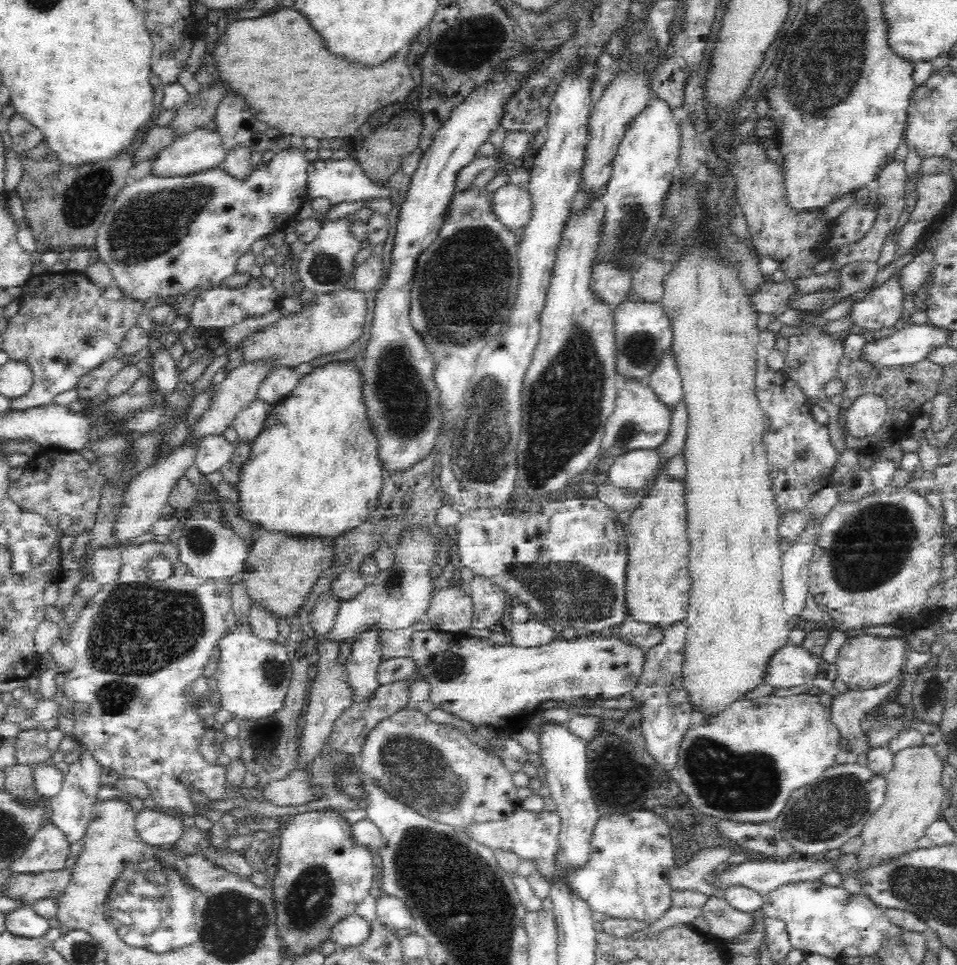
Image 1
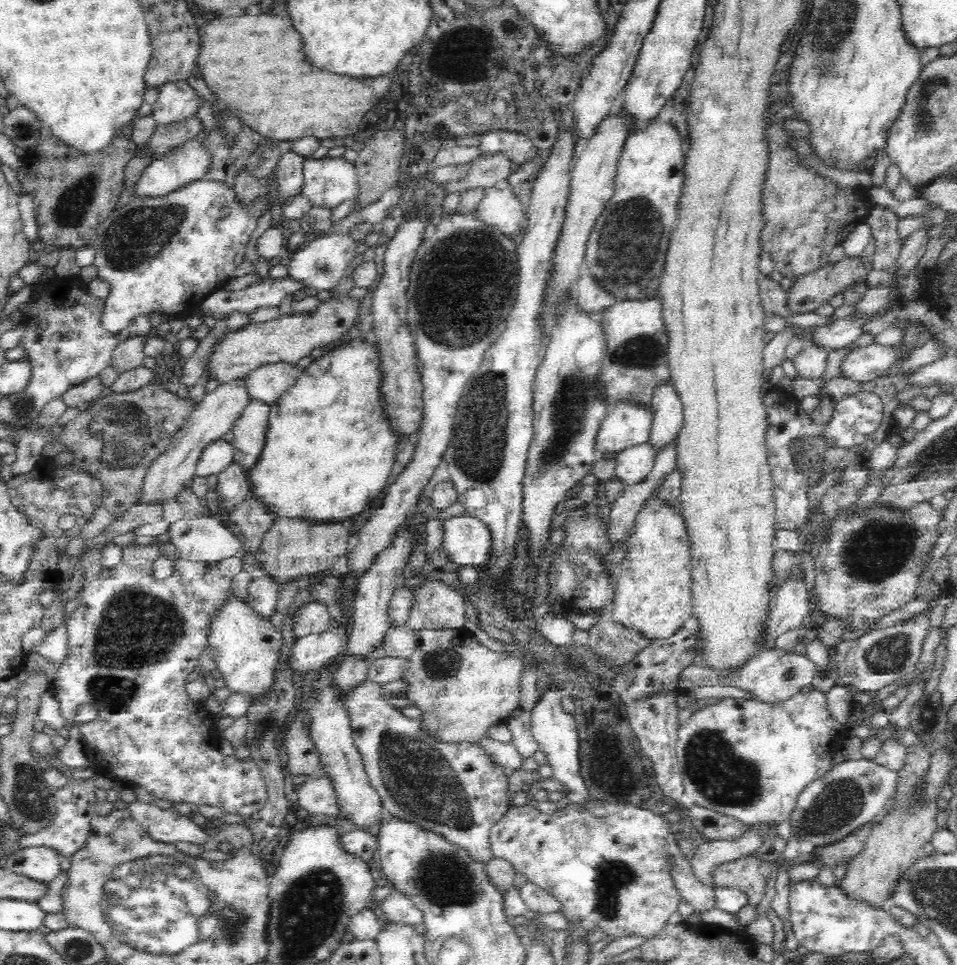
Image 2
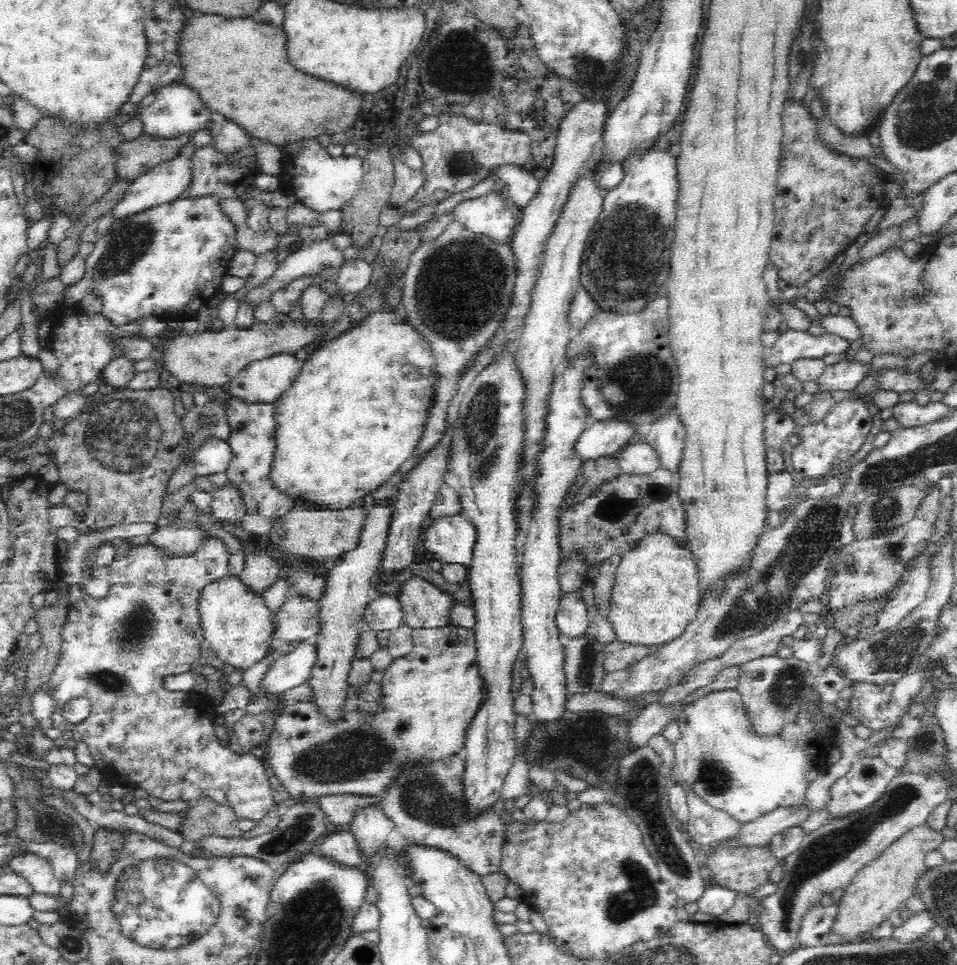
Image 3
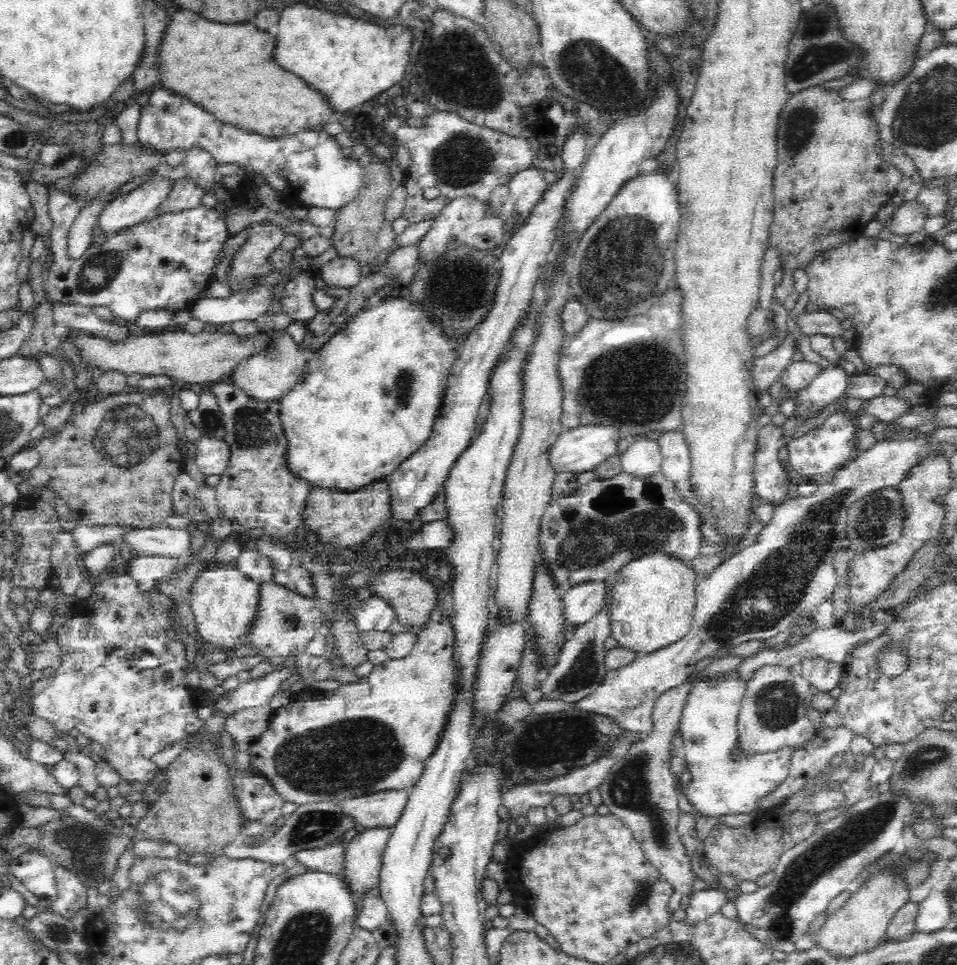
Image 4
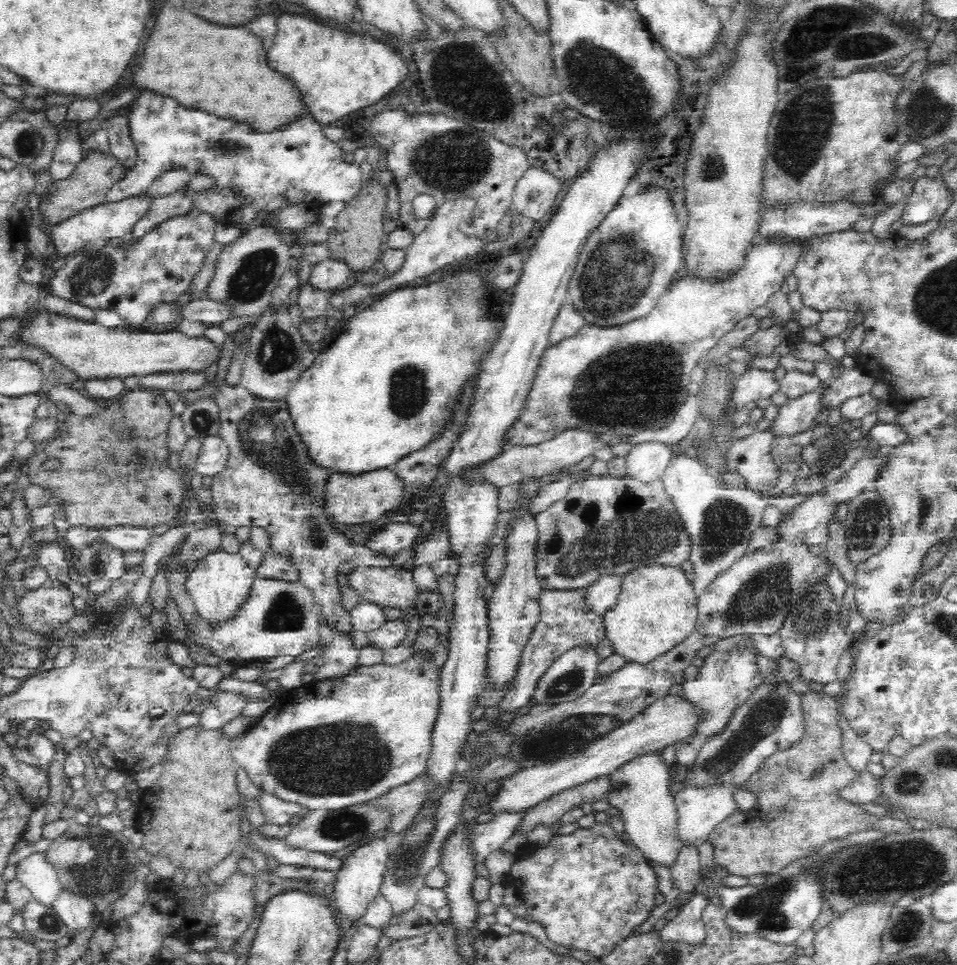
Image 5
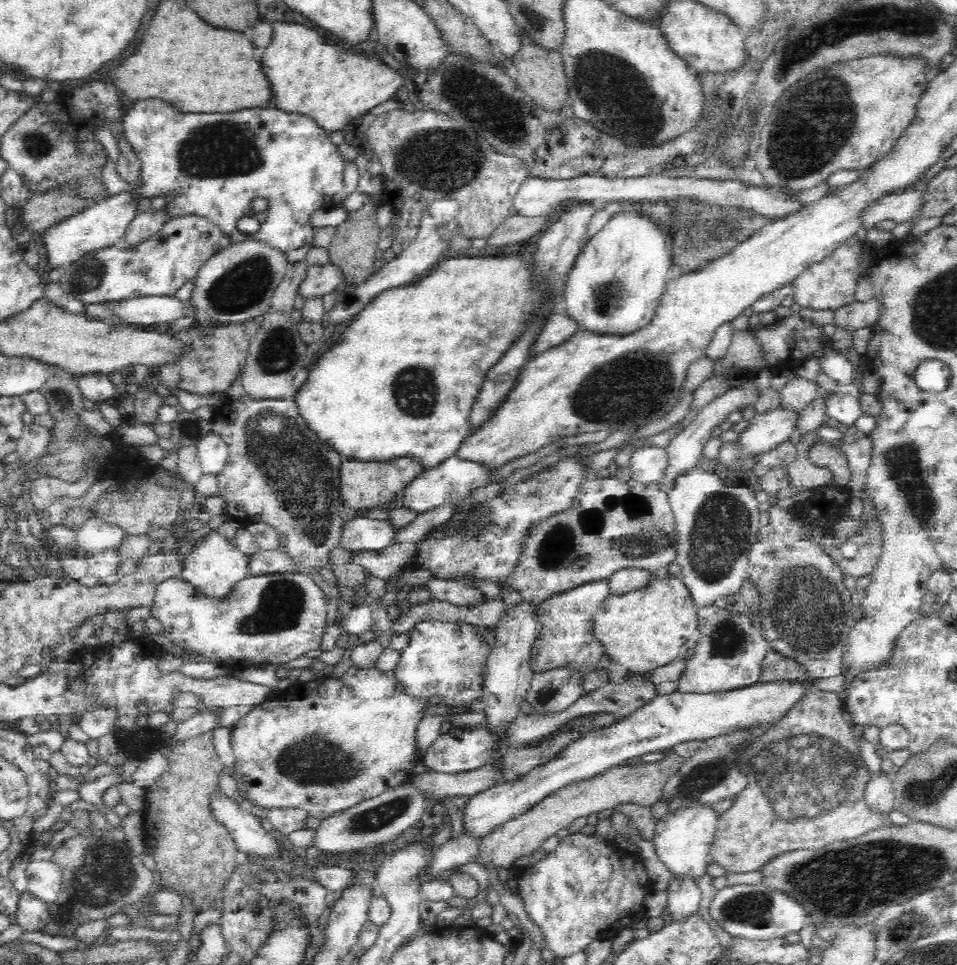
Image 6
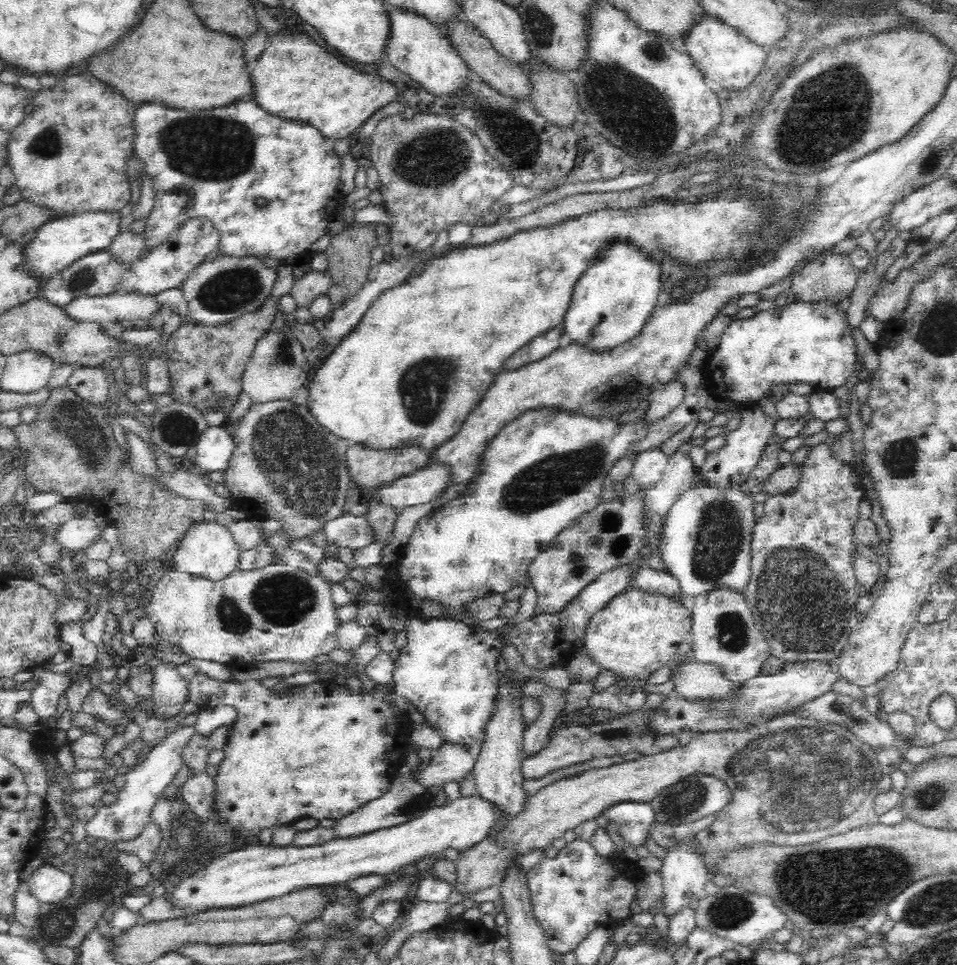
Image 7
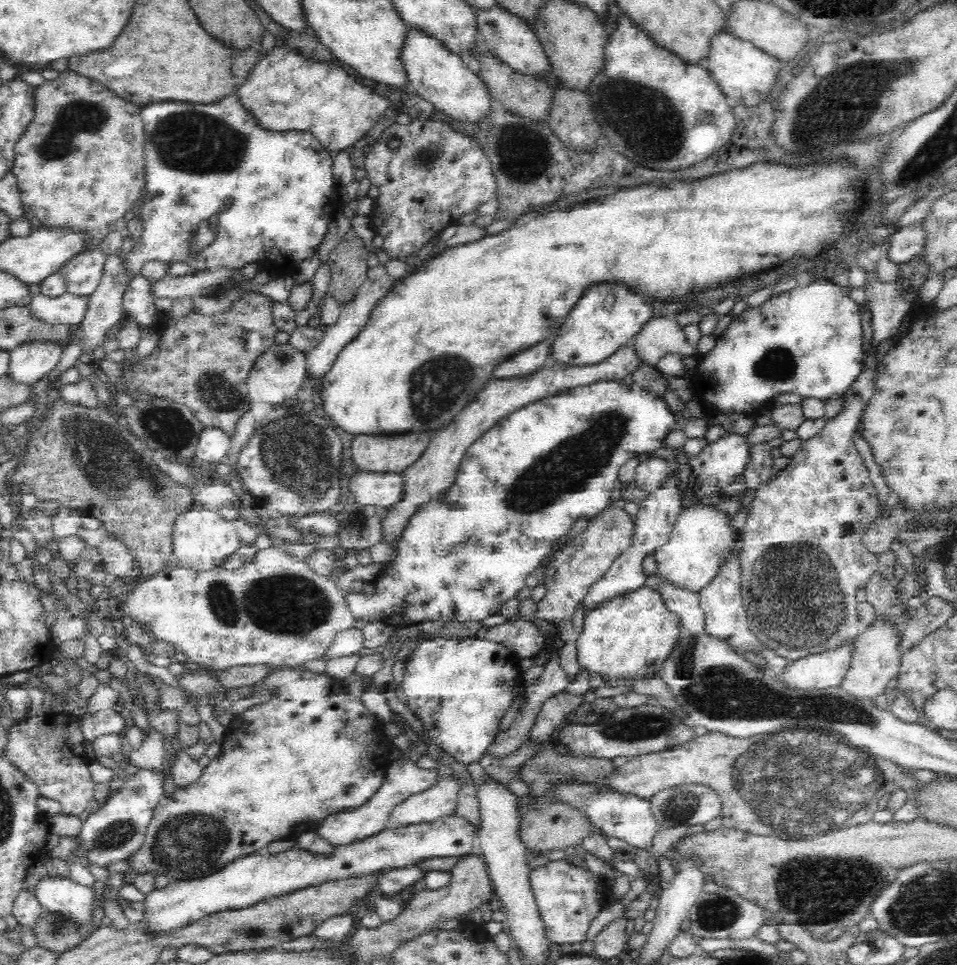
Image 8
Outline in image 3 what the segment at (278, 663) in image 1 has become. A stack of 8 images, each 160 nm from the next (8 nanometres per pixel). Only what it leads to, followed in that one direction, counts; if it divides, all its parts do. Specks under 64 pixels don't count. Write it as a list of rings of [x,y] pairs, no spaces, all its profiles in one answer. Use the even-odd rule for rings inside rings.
[[[238,576],[224,577],[217,583],[206,586],[202,590],[202,596],[198,598],[198,611],[200,611],[204,638],[210,642],[212,652],[225,666],[231,666],[236,671],[246,673],[248,668],[252,668],[272,652],[276,639],[274,638],[274,613],[266,607],[262,595],[250,591]]]

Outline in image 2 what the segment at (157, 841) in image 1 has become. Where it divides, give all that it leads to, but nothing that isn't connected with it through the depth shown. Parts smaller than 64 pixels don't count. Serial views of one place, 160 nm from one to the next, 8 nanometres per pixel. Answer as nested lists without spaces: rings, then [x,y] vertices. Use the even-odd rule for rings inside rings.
[[[132,801],[129,804],[133,819],[147,830],[150,838],[164,844],[176,845],[185,842],[202,846],[213,845],[214,837],[194,824],[187,815],[173,809],[161,809],[154,802]]]

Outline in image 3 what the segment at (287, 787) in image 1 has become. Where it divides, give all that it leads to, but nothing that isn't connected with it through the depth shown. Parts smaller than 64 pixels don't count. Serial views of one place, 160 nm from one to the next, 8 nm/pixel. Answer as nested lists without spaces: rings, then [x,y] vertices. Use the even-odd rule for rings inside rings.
[[[336,793],[317,796],[309,800],[317,806],[317,810],[325,814],[331,827],[349,824],[354,809],[366,803],[378,803],[380,796],[357,795],[356,793]]]

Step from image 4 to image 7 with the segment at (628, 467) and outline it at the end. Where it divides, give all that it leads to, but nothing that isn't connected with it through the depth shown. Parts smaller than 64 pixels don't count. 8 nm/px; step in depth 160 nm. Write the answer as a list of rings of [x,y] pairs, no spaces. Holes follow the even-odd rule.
[[[661,449],[642,452],[636,456],[629,476],[632,476],[643,490],[649,489],[662,478],[667,460],[668,456]]]

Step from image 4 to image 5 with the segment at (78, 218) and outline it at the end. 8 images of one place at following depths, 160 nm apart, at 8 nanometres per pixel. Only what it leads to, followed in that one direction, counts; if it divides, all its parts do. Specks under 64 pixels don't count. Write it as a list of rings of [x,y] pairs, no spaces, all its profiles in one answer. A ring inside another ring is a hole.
[[[142,90],[136,100],[124,110],[128,114],[130,139],[136,147],[138,158],[132,170],[116,182],[107,193],[105,203],[119,202],[132,196],[140,196],[149,189],[150,183],[163,172],[173,166],[190,169],[190,173],[208,175],[214,180],[214,186],[208,190],[193,194],[192,208],[209,212],[214,219],[221,222],[231,222],[242,232],[256,225],[273,226],[270,219],[258,220],[258,212],[274,214],[276,210],[314,202],[314,204],[339,203],[344,206],[352,201],[361,187],[363,178],[359,165],[348,164],[344,161],[345,153],[338,143],[326,138],[323,125],[312,115],[304,115],[287,127],[276,132],[254,132],[244,123],[238,124],[235,120],[216,118],[202,110],[182,108],[174,98],[162,96],[152,90]]]

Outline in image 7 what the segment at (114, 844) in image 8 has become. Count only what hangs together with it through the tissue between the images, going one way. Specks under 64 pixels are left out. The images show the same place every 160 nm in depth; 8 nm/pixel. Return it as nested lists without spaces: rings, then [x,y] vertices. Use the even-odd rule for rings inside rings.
[[[195,725],[178,726],[170,731],[162,740],[152,747],[152,750],[143,755],[139,765],[127,770],[125,774],[125,784],[122,790],[116,792],[117,798],[114,803],[97,807],[97,812],[86,823],[86,833],[95,846],[100,844],[114,844],[117,840],[130,840],[137,837],[140,831],[149,823],[153,807],[162,794],[163,790],[172,782],[174,776],[182,768],[182,748],[188,744],[193,734],[196,734]],[[104,814],[113,814],[116,820],[104,822]]]

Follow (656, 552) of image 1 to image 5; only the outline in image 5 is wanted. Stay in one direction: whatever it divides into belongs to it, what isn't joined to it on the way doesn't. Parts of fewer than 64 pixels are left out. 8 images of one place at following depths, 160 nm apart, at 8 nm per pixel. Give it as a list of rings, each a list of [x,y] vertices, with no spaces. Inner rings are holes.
[[[639,565],[622,576],[616,604],[604,614],[606,639],[627,662],[644,664],[680,644],[697,621],[698,597],[690,577],[679,567]]]

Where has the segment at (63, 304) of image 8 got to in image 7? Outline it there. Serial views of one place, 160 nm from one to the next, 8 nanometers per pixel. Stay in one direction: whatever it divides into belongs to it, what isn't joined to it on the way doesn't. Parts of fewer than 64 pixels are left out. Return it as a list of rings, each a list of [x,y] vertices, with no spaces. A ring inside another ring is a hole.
[[[120,292],[106,296],[78,296],[63,308],[78,322],[96,322],[106,327],[116,321],[127,325],[134,320],[148,322],[162,310],[162,303],[156,295]]]

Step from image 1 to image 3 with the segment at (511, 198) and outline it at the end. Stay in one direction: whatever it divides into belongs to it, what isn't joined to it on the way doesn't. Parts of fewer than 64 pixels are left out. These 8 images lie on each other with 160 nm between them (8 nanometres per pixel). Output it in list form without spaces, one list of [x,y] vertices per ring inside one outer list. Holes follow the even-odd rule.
[[[492,190],[485,196],[462,202],[452,210],[454,223],[498,242],[509,242],[518,219],[502,196],[501,192]]]

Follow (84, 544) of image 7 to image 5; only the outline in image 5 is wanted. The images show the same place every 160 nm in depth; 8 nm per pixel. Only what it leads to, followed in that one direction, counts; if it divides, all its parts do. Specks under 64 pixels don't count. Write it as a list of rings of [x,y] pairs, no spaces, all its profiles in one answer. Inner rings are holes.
[[[116,526],[103,530],[100,542],[110,544],[123,553],[145,552],[154,538],[152,530],[148,528]]]

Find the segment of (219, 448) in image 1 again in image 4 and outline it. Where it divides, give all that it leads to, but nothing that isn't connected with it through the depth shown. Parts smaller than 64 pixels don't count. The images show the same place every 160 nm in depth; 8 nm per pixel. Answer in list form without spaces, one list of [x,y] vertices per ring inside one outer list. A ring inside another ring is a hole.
[[[203,437],[196,444],[194,462],[205,476],[222,475],[231,458],[231,449],[225,440]]]

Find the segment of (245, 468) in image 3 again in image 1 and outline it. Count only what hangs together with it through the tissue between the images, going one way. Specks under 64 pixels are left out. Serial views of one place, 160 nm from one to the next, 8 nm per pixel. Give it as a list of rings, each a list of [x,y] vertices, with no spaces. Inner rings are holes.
[[[256,399],[252,401],[246,408],[240,410],[232,422],[232,426],[236,429],[238,437],[241,440],[253,442],[258,438],[258,434],[262,432],[272,406],[262,400]]]

